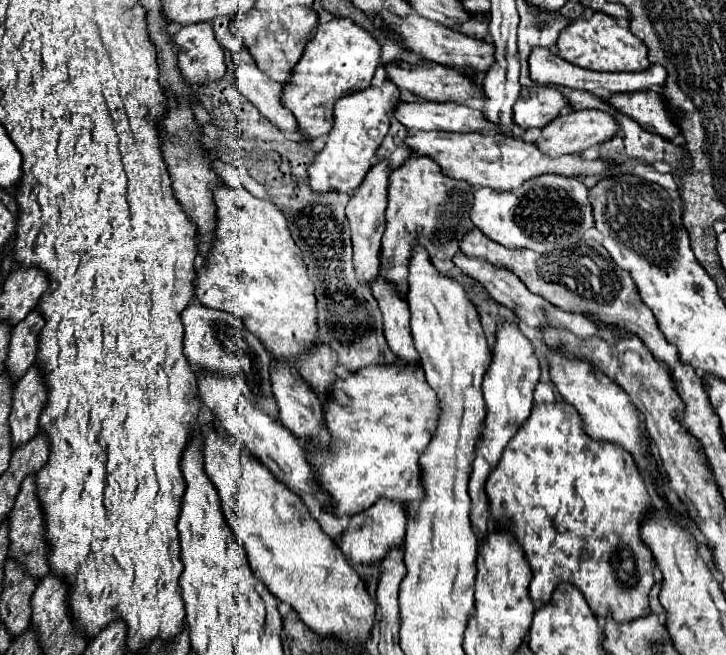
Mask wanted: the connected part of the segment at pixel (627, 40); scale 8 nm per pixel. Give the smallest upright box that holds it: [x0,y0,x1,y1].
[557,11,649,71]

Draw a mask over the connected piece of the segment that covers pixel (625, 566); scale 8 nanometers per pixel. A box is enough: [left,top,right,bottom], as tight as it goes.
[487,403,655,623]

